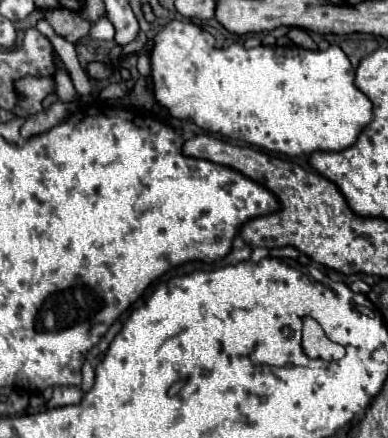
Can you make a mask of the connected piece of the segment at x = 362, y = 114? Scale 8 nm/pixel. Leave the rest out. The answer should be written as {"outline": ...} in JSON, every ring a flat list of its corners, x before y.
{"outline":[[172,21,154,37,150,61,154,97,174,119,192,119,204,131,246,141,288,157,310,155,312,151,342,151,350,147,360,131,372,121,372,103,356,89,354,69,344,51,336,45,330,45,324,51,278,45,246,49,242,43,216,49,214,37,202,27,188,21]]}

